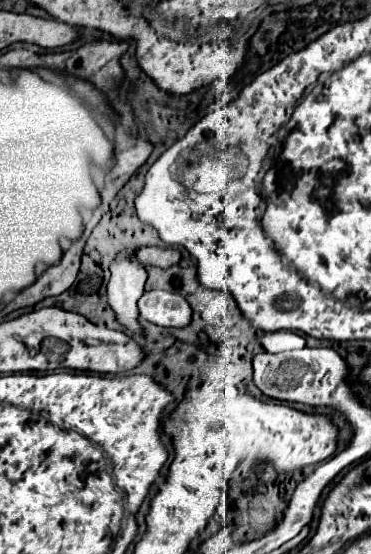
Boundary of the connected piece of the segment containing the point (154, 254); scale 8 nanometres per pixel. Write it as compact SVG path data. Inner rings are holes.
M145 246L145 248L139 248L137 254L139 254L139 262L143 266L151 264L151 266L157 266L157 268L169 268L169 266L173 266L173 264L177 264L181 260L179 250L175 250L175 248Z

